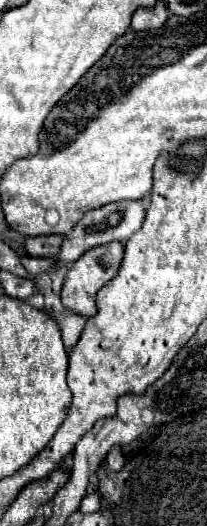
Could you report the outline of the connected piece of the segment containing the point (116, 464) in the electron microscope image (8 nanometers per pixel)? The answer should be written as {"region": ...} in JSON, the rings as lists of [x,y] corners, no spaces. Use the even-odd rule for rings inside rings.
{"region":[[[114,446],[114,448],[110,450],[110,454],[106,456],[104,464],[106,464],[106,468],[112,470],[112,472],[118,472],[118,470],[124,466],[124,458],[122,458],[122,452],[120,452],[120,446]]]}

